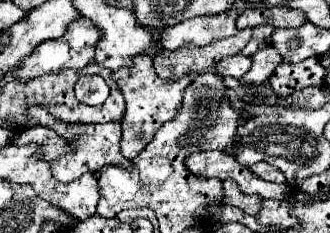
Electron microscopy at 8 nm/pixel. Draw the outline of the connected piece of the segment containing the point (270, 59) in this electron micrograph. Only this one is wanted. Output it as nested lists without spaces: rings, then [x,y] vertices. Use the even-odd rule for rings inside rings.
[[[267,46],[267,48],[259,50],[257,54],[253,54],[251,60],[253,60],[253,66],[241,82],[243,84],[247,84],[247,82],[261,84],[261,82],[269,80],[269,76],[275,72],[277,64],[281,64],[281,54],[273,46]]]

